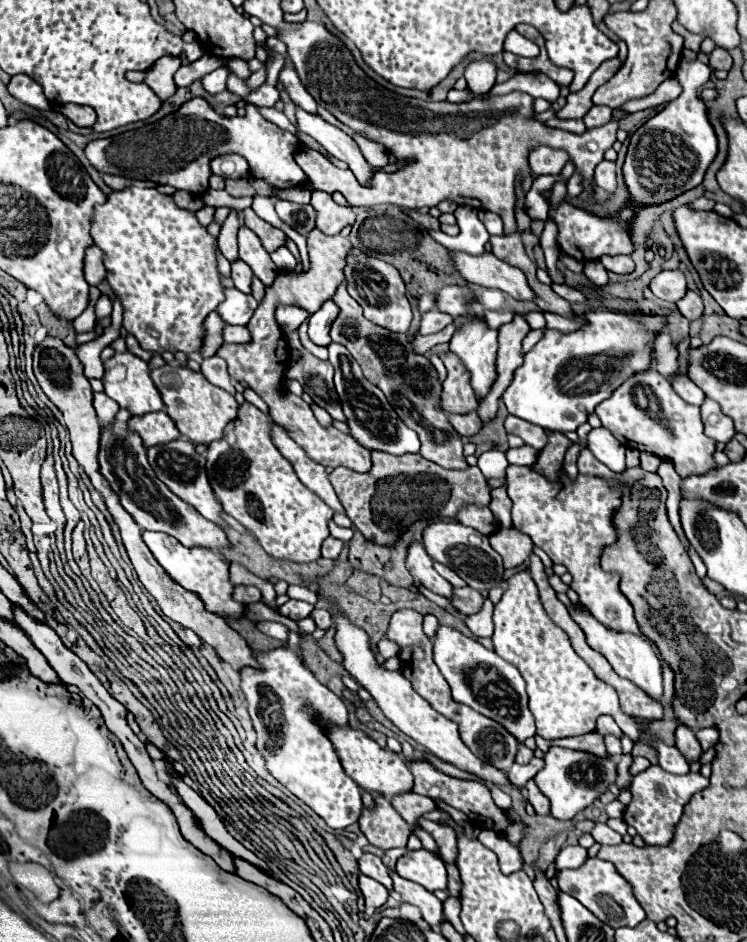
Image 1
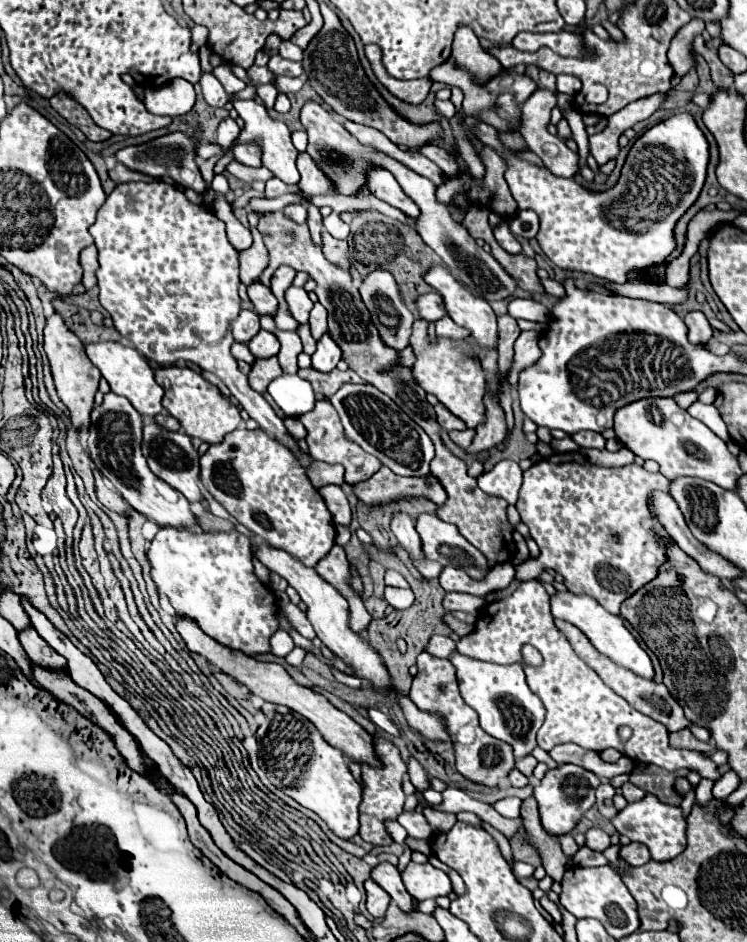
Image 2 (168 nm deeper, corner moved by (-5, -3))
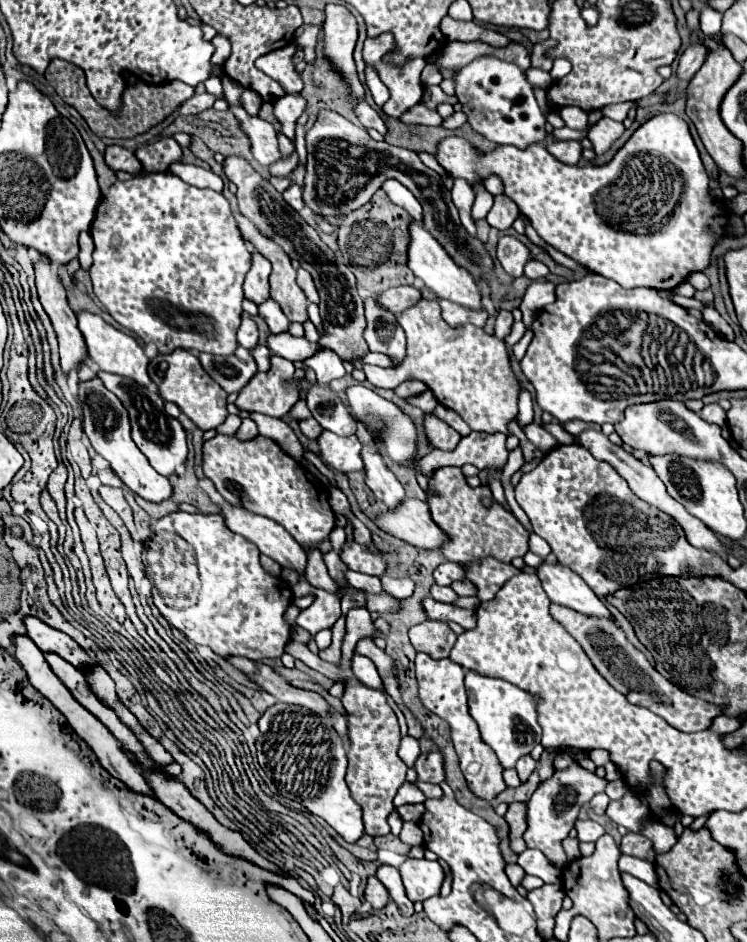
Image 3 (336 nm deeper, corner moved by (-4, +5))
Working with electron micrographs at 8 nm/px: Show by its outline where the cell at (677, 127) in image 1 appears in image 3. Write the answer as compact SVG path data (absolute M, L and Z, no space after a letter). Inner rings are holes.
M674 113L654 115L640 125L604 167L564 165L542 145L532 145L524 151L512 145L498 145L492 153L482 153L462 137L446 137L440 143L436 157L452 177L462 177L470 185L474 185L476 179L486 179L490 173L496 173L504 183L504 193L520 207L548 245L626 289L674 289L688 273L708 267L714 241L724 237L724 207L708 195L708 175L688 123Z

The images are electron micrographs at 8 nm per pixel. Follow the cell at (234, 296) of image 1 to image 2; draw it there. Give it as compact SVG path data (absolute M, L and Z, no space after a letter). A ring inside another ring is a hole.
M243 309L239 313L239 317L231 323L233 327L233 337L237 343L249 343L261 329L259 325L259 315L255 311L249 311L249 309Z

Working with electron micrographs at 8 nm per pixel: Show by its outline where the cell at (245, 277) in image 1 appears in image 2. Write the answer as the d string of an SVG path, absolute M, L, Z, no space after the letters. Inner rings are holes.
M253 283L253 287L247 287L247 293L259 315L271 315L271 317L277 315L279 301L275 299L269 287L265 287L263 283Z

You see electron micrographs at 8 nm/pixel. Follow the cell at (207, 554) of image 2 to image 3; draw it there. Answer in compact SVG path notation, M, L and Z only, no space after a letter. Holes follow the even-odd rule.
M178 511L172 515L176 517L162 517L154 529L172 531L194 549L202 589L192 607L174 609L162 603L160 593L154 587L152 597L160 613L196 645L208 645L222 657L242 655L252 661L280 657L284 653L284 645L290 641L290 625L284 623L284 609L292 601L290 585L284 579L268 575L260 567L258 547L242 535L232 533L220 513L190 515Z

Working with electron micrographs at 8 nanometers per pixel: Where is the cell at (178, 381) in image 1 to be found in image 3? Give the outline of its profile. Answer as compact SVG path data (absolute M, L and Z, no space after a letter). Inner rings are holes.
M176 349L170 355L154 357L148 365L148 373L150 373L152 381L158 385L162 399L176 403L180 407L180 411L184 415L188 415L188 419L198 429L202 429L202 431L218 429L226 421L226 417L228 417L228 409L226 409L228 407L228 393L206 375L198 357L192 355L190 351Z

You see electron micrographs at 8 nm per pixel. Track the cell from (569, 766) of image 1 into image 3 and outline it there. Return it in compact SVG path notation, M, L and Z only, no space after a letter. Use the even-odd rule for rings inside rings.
M572 761L566 769L554 771L554 775L538 785L534 795L528 801L528 829L524 833L524 839L528 847L540 849L556 867L562 867L568 863L566 853L562 849L562 839L568 837L570 829L574 827L578 819L578 811L582 805L590 803L590 799L596 793L602 793L606 789L608 781L605 778L596 777L594 773L586 771L582 765Z

